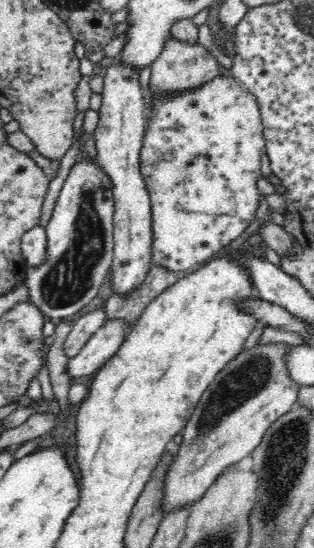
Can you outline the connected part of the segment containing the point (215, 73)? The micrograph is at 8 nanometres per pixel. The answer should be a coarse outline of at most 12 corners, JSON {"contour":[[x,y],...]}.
{"contour":[[170,38],[151,64],[144,109],[223,73],[200,43]]}

